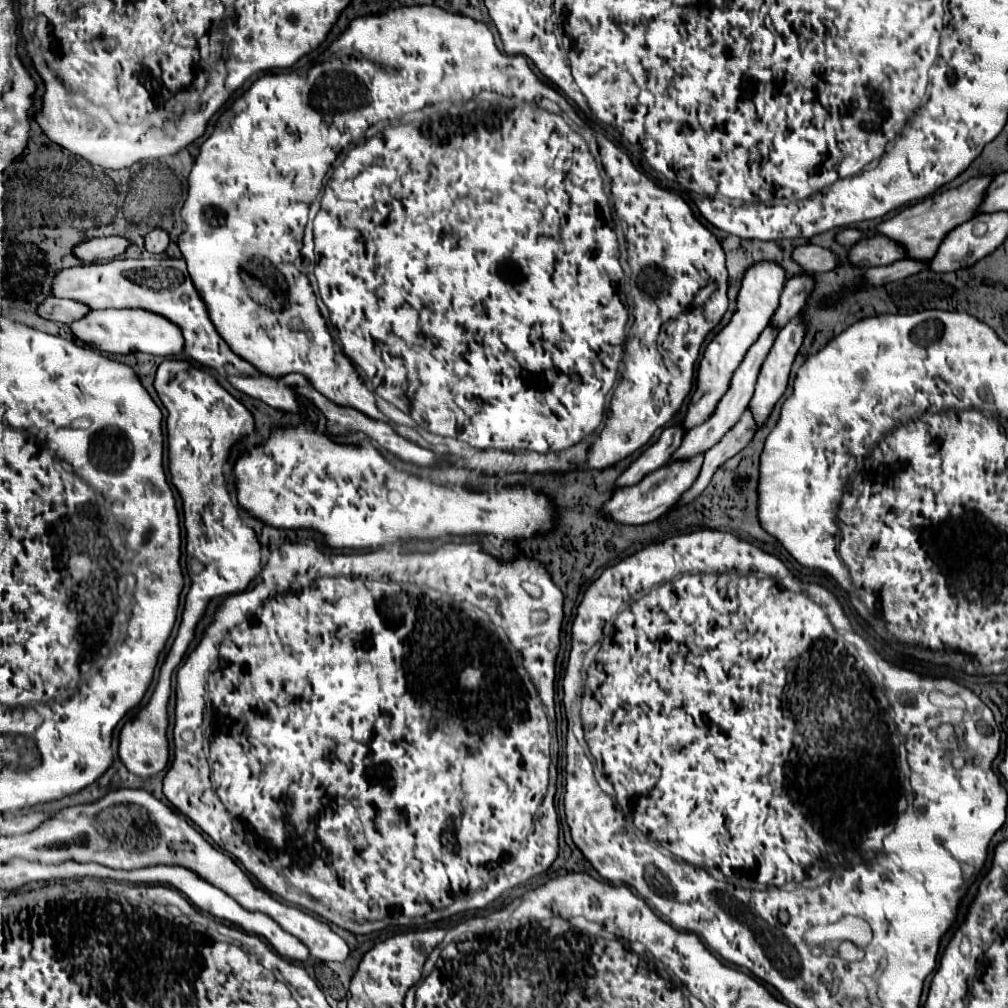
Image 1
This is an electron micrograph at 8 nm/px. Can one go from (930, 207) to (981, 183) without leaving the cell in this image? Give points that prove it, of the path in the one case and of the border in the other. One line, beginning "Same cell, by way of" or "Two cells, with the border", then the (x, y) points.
Same cell, by way of (955, 200)

